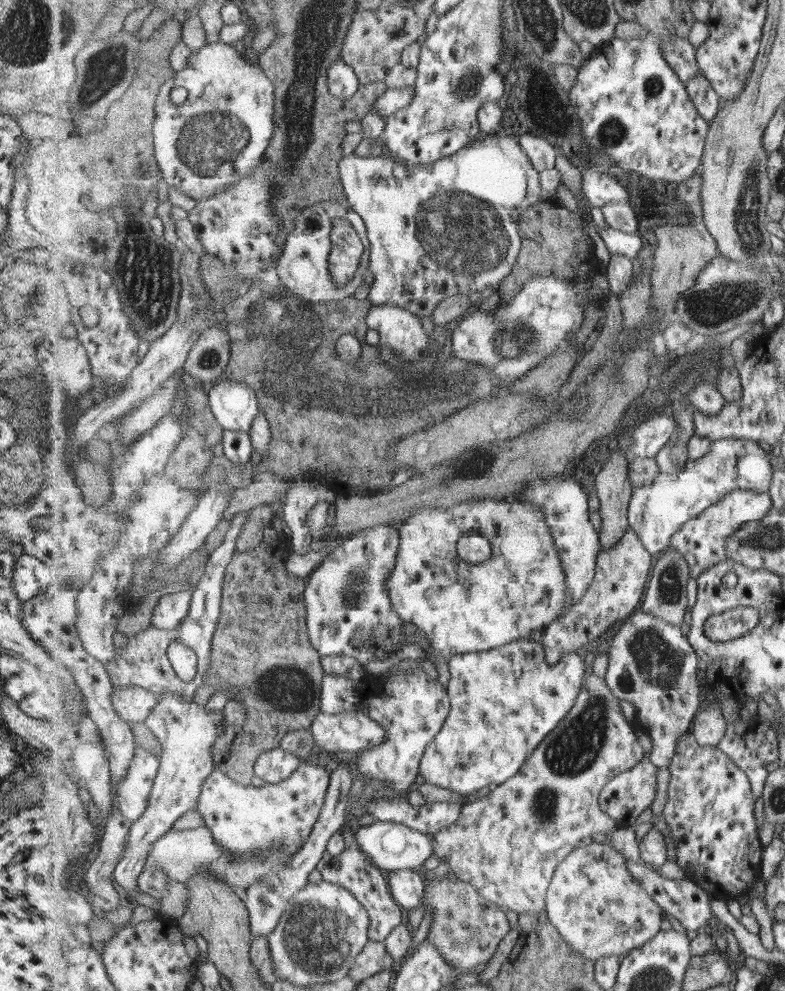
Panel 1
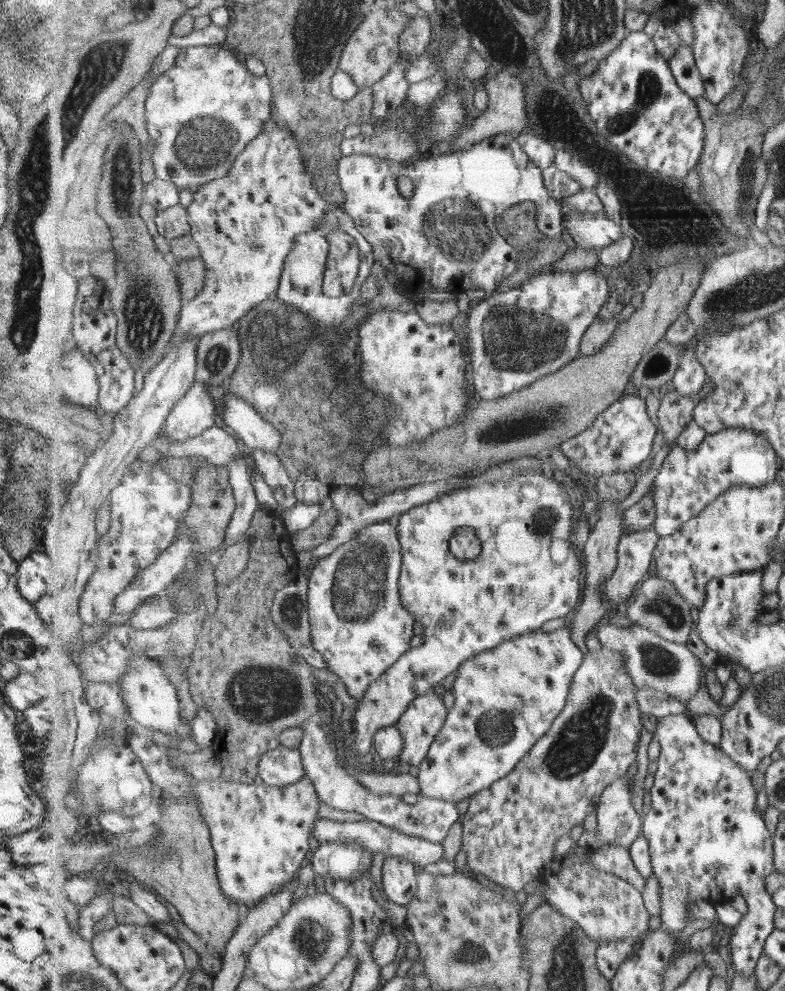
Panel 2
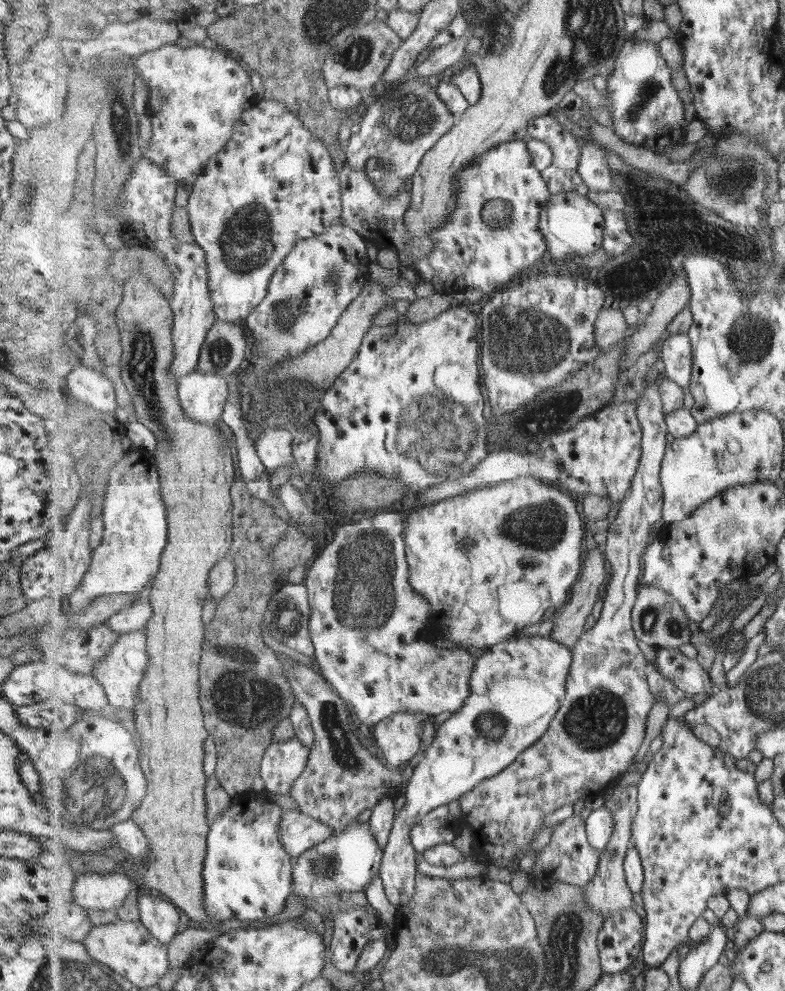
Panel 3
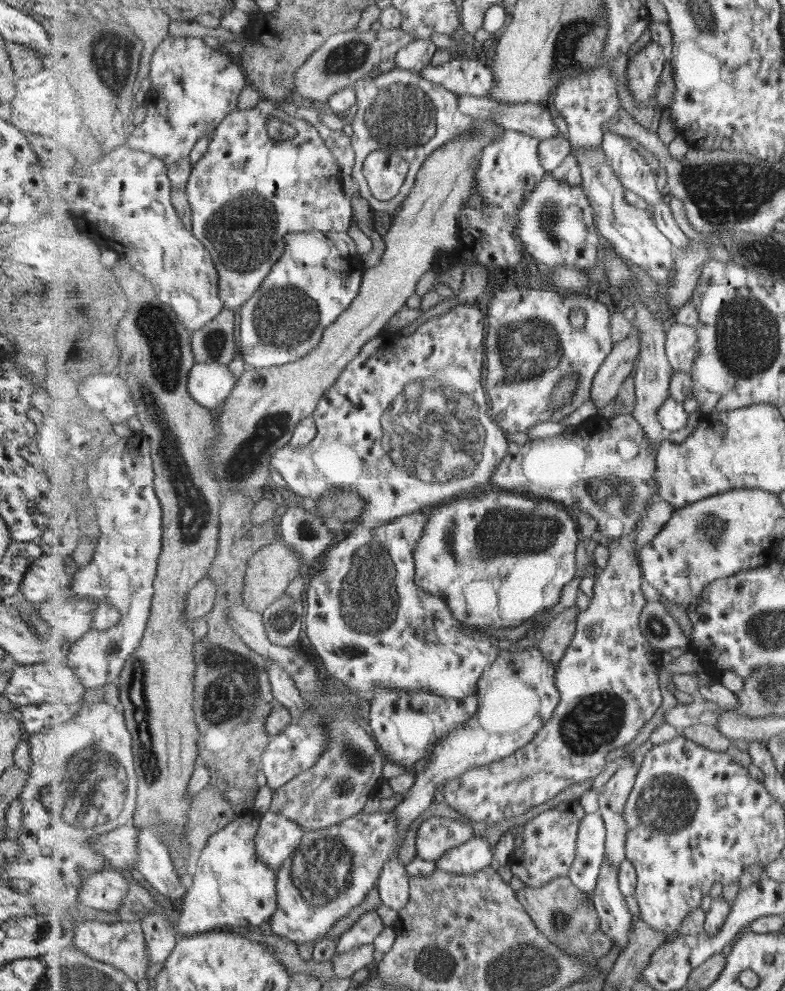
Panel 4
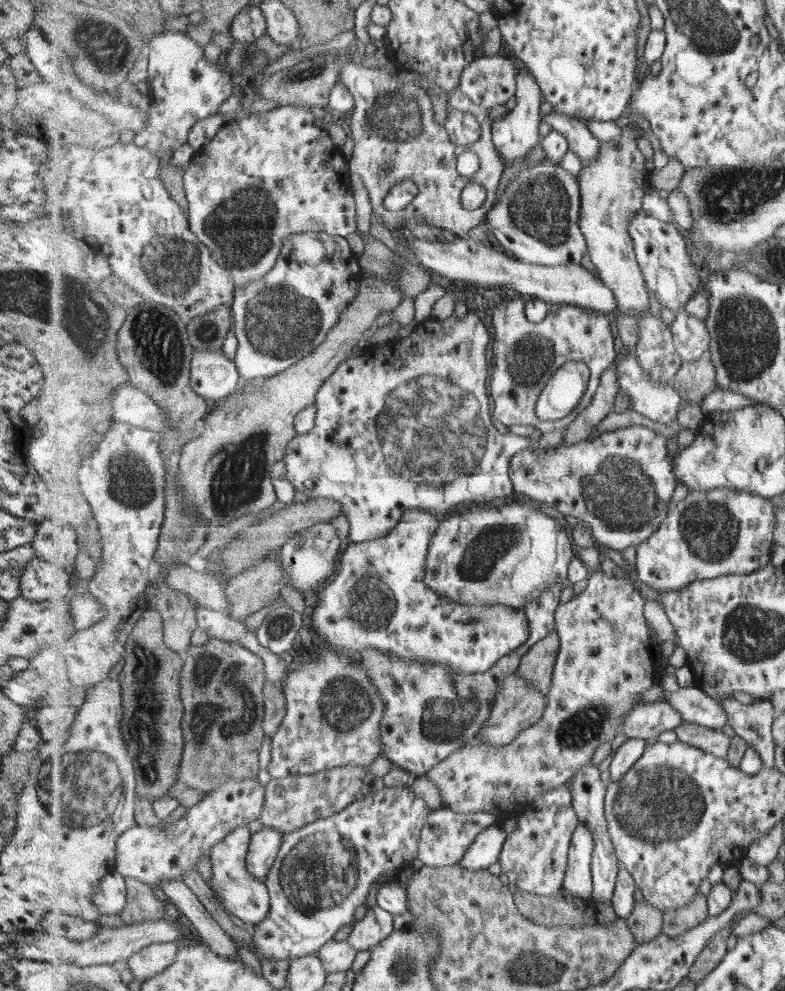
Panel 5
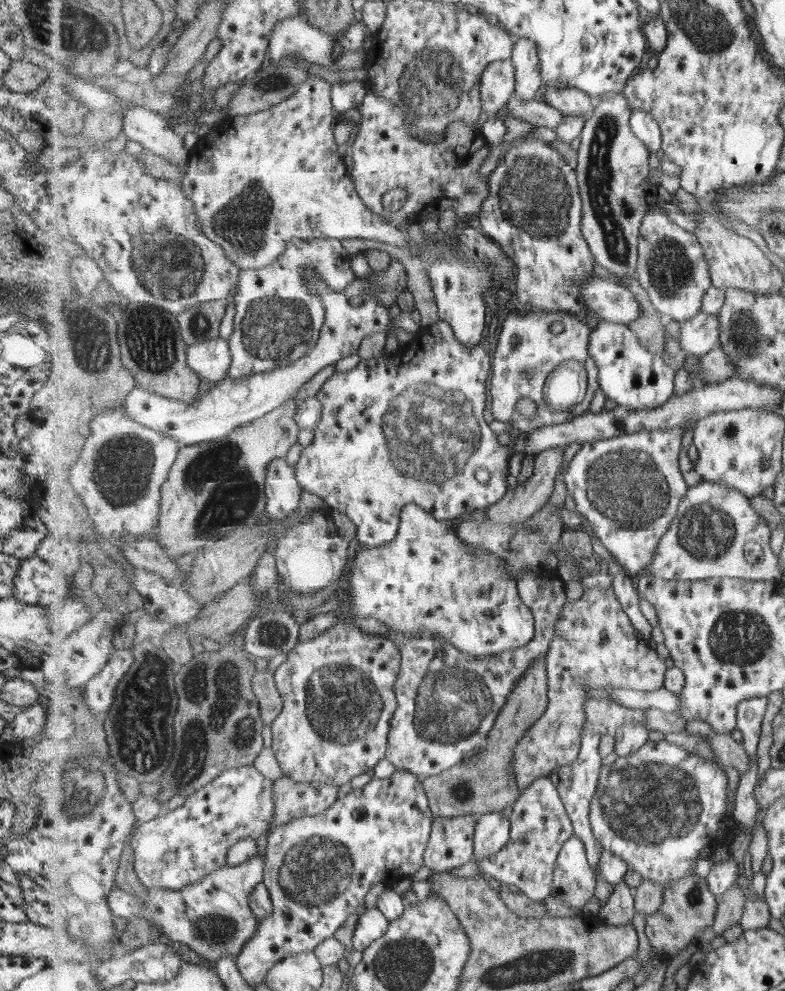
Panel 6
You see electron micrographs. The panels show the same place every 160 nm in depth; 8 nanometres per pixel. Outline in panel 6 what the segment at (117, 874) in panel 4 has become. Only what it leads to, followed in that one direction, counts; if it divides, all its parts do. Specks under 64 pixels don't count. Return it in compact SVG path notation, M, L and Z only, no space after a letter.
M255 856L241 866L222 867L202 881L181 890L151 888L148 889L143 905L135 896L115 886L109 895L108 903L115 917L141 917L149 924L157 926L169 940L186 944L208 960L208 964L215 965L219 957L228 954L238 956L244 944L259 930L262 920L253 915L248 896L255 887L263 885L265 866L266 860Z

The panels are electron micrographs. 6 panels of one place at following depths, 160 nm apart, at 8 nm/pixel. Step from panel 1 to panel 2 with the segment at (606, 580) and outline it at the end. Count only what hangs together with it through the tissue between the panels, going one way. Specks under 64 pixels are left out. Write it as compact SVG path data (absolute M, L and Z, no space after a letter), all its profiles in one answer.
M653 528L647 531L625 533L618 548L618 567L611 580L605 582L608 600L615 606L627 604L633 598L639 582L645 581L649 570L653 570L653 552L661 536Z

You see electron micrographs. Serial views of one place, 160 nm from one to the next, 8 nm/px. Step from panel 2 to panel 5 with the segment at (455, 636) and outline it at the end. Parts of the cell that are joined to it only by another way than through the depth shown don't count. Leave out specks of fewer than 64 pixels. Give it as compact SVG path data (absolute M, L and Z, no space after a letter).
M506 503L496 507L474 507L469 510L459 510L453 512L451 515L441 518L441 526L438 528L436 535L430 544L430 551L427 555L426 575L424 578L425 585L433 589L439 595L448 597L449 599L458 602L459 604L468 604L469 606L491 606L492 604L500 604L501 606L508 606L509 608L523 608L539 598L541 594L545 593L549 587L553 587L558 583L563 583L570 575L571 561L576 557L575 544L573 540L567 536L568 526L561 526L559 520L555 520L541 512L532 505L524 505L523 503Z

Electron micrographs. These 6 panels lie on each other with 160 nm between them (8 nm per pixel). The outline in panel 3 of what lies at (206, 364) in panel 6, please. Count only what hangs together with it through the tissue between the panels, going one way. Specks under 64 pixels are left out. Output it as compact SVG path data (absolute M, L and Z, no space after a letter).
M195 370L178 380L179 400L185 414L196 422L215 425L229 398L228 378Z

